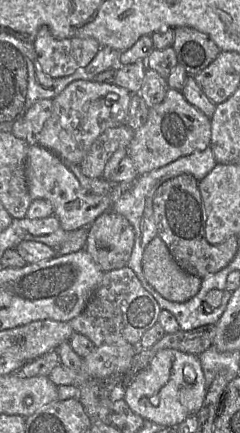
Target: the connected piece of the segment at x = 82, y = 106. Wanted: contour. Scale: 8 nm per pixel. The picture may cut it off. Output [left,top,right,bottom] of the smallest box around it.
[34,80,132,166]

